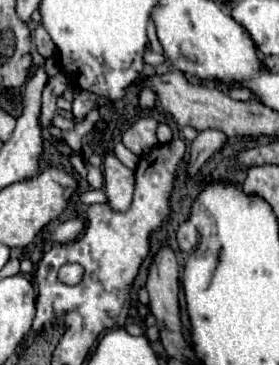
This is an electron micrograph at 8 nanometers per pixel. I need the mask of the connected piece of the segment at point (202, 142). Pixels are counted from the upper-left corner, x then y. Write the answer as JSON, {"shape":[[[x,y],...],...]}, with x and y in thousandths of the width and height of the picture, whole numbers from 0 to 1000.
{"shape":[[[728,356],[685,389],[685,433],[677,433],[677,477],[699,477],[778,411],[814,395],[814,373],[792,356]]]}

